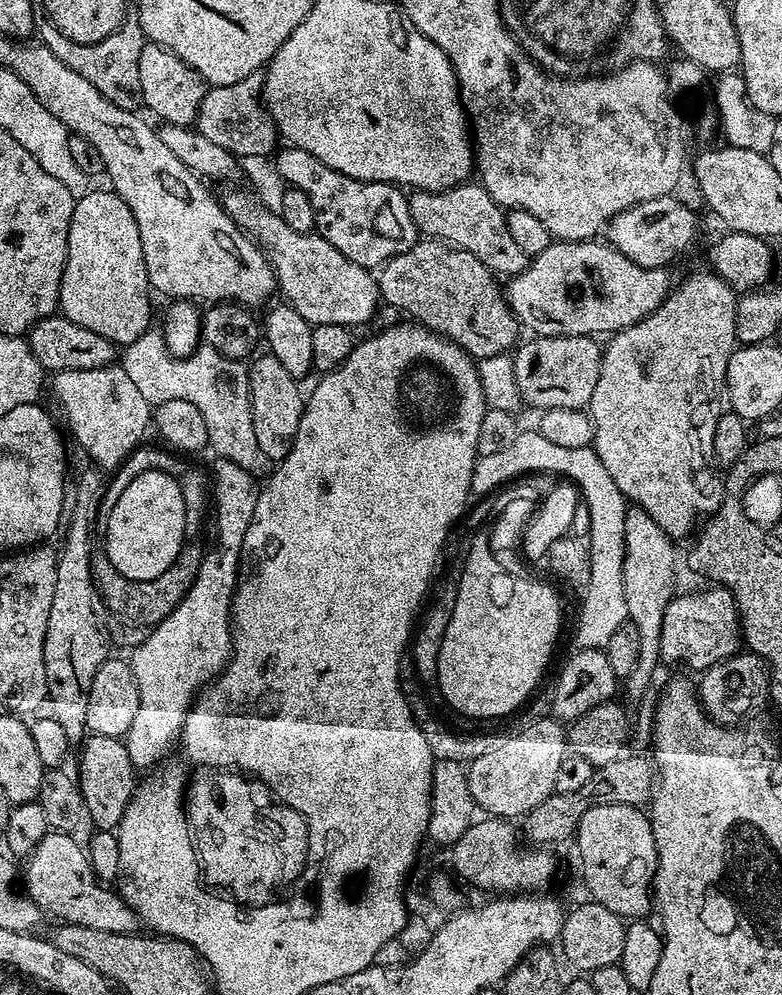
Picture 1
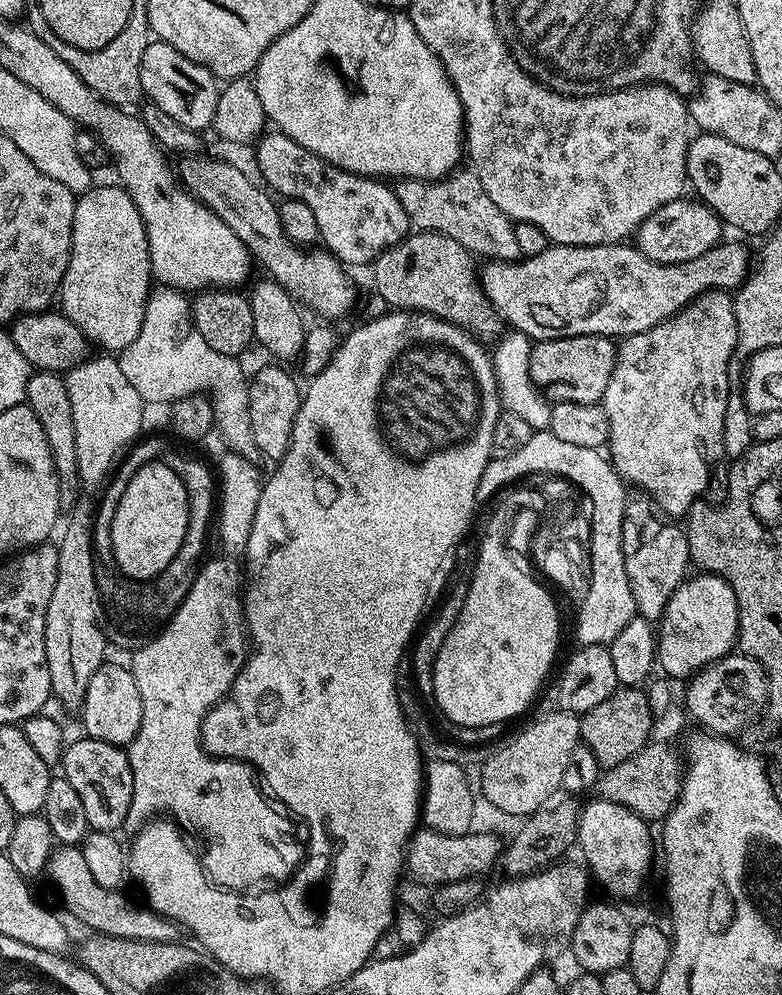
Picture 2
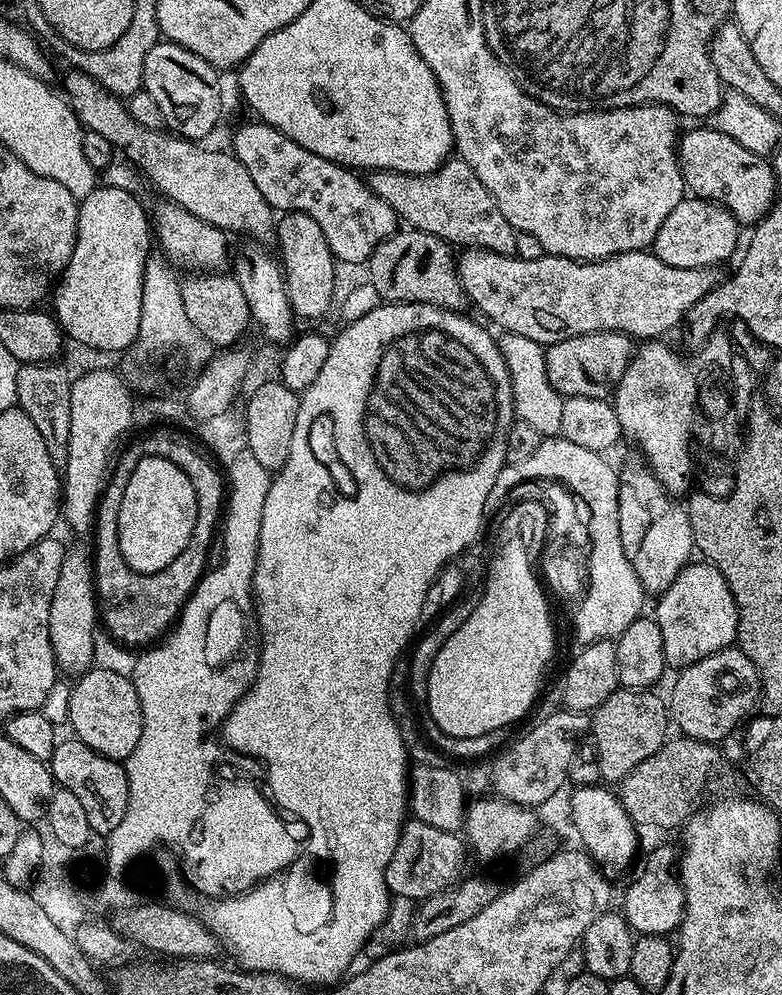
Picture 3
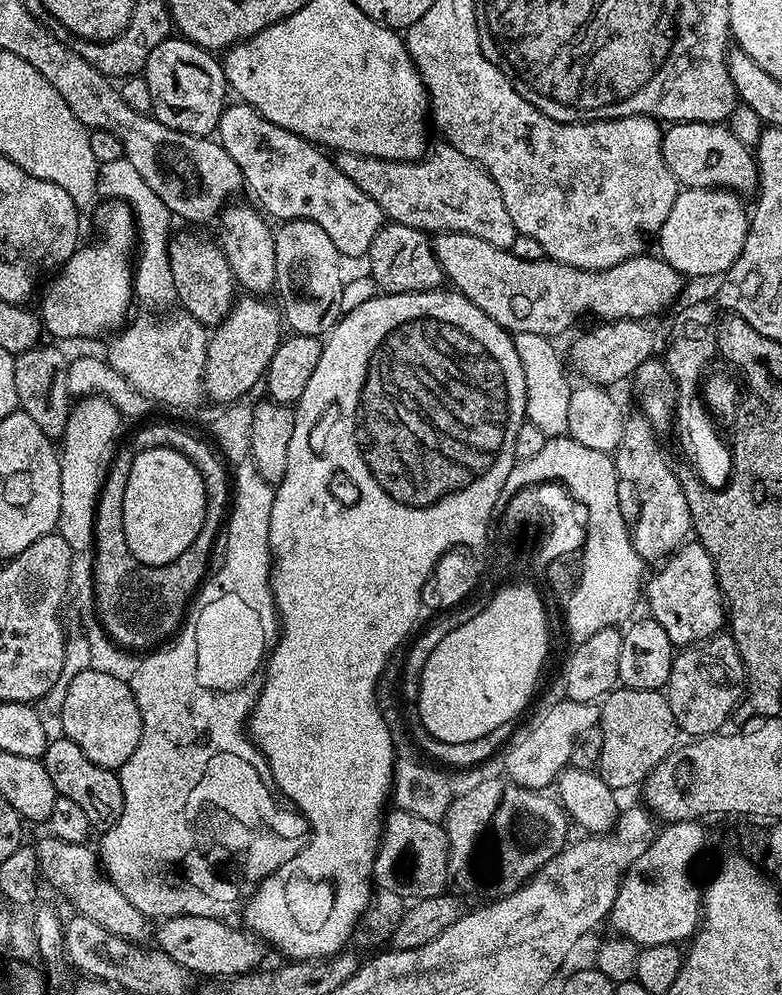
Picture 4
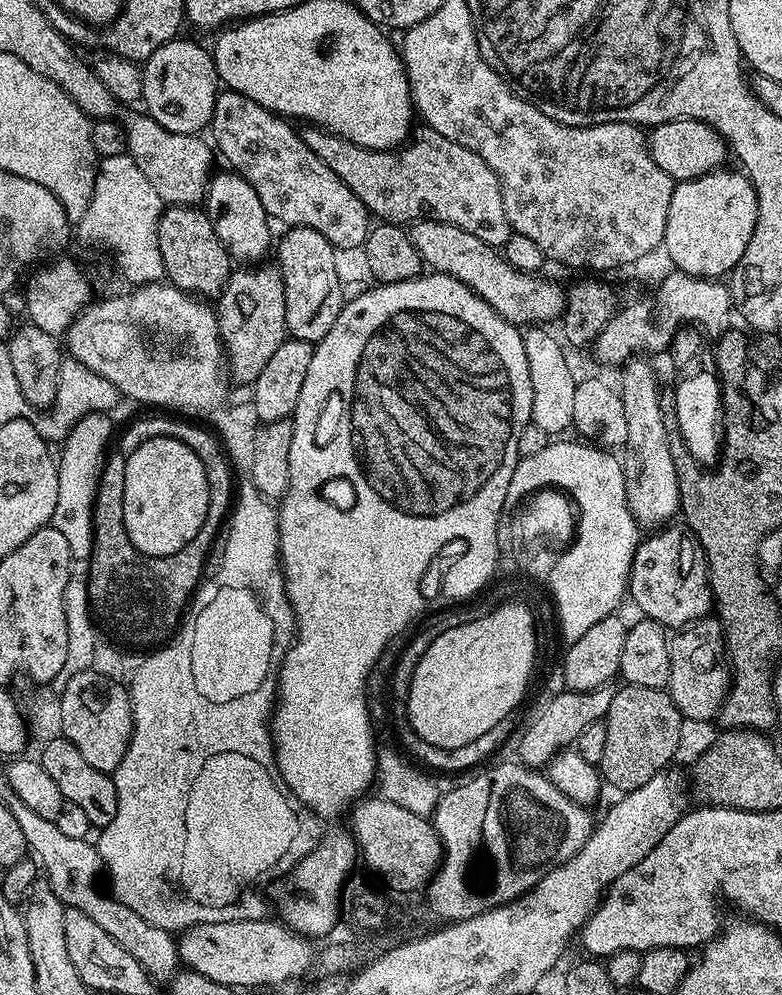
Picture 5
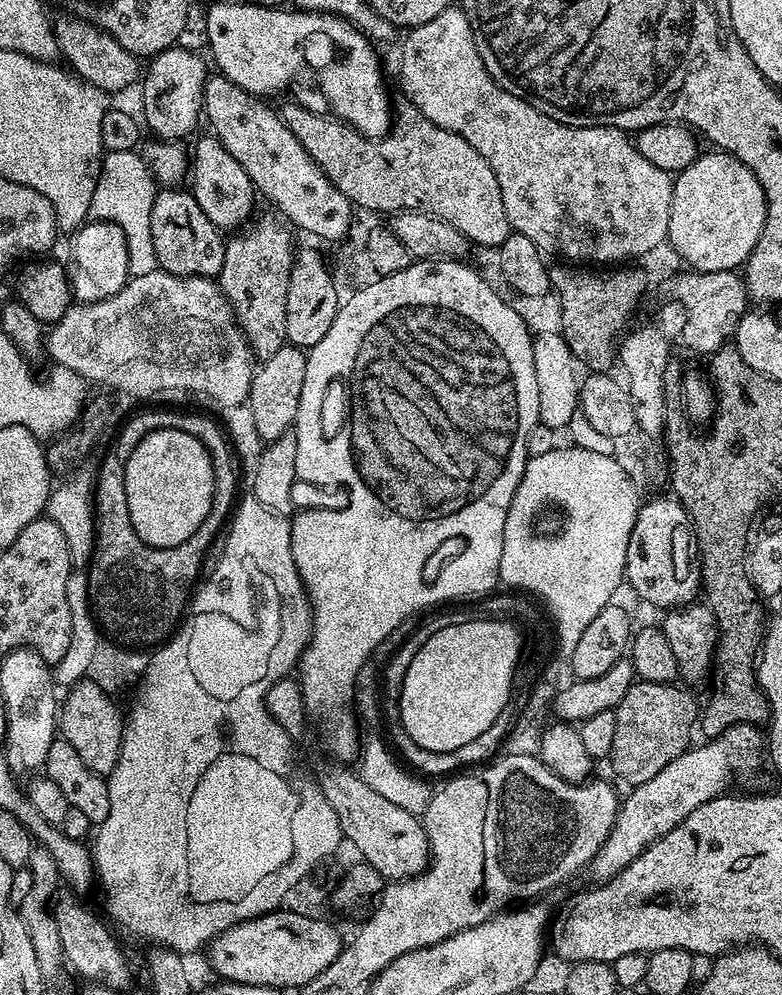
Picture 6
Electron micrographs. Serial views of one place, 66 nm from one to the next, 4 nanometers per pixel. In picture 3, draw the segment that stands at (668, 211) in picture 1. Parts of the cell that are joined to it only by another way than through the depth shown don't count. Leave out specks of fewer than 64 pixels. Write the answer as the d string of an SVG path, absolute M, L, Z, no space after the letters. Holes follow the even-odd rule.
M686 198L670 210L670 214L656 231L654 251L659 260L679 268L696 268L720 264L736 248L738 222L715 200Z

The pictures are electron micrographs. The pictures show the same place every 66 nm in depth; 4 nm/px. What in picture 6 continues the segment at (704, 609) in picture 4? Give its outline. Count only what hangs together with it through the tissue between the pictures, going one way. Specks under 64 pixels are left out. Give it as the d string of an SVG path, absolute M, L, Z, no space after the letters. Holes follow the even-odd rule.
M675 497L646 500L627 544L625 581L646 602L663 610L693 603L701 589L700 569L694 555L691 521Z

